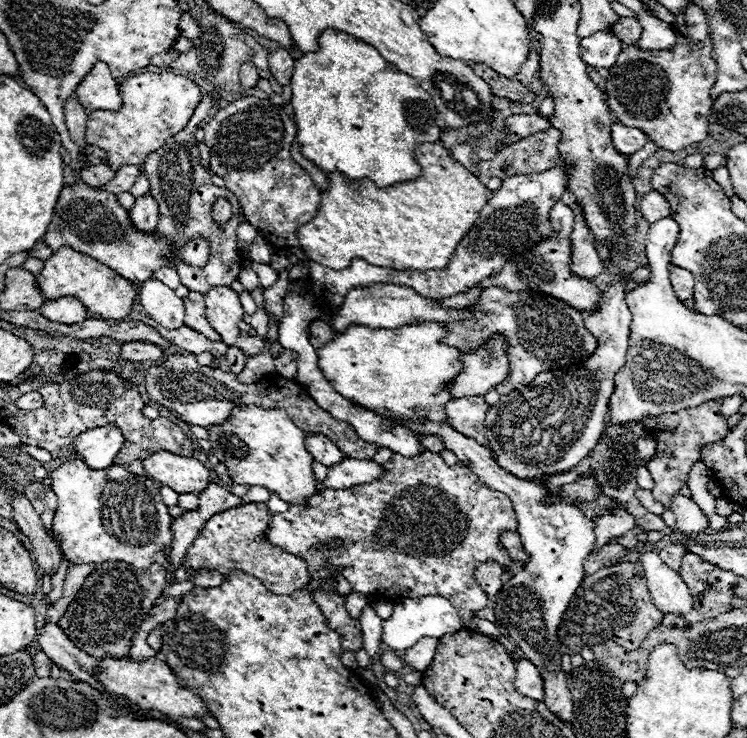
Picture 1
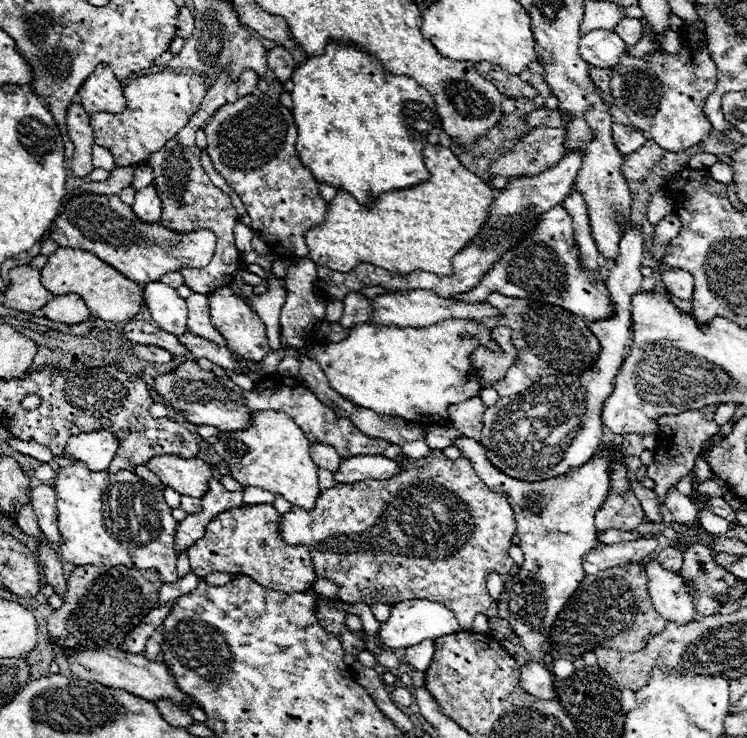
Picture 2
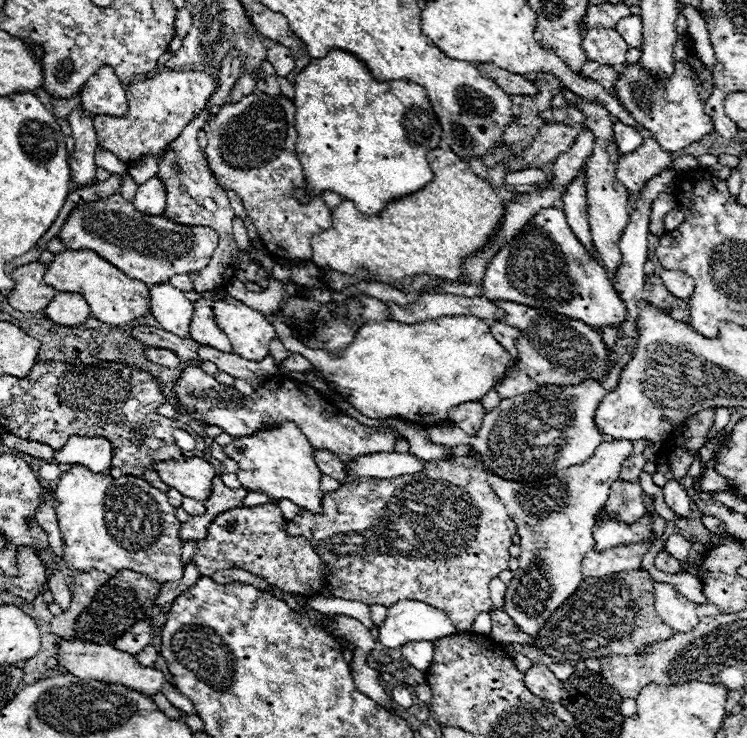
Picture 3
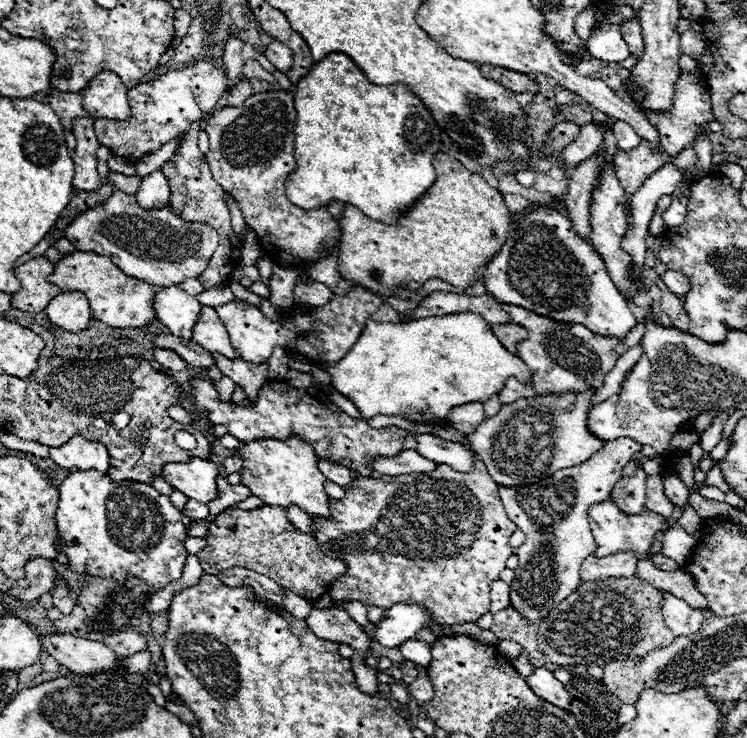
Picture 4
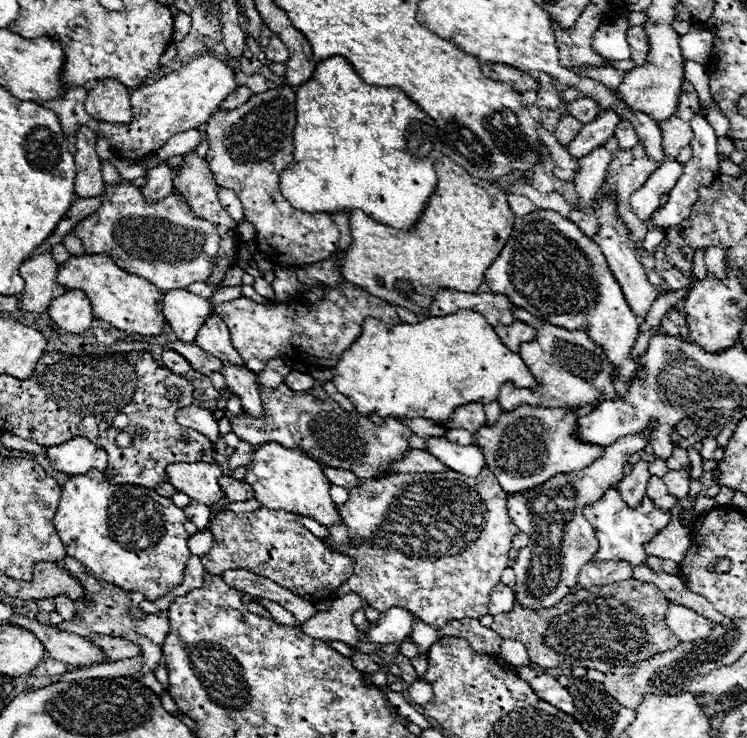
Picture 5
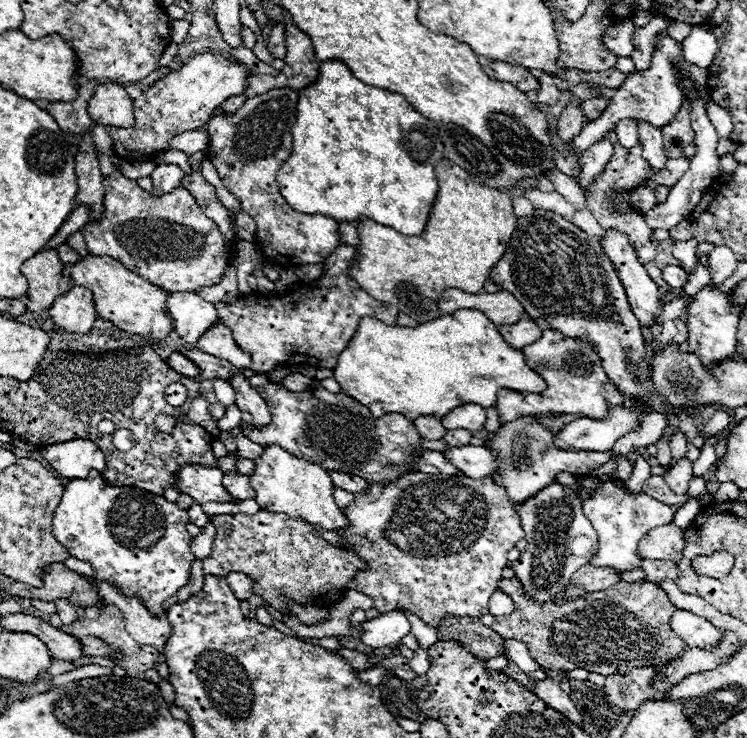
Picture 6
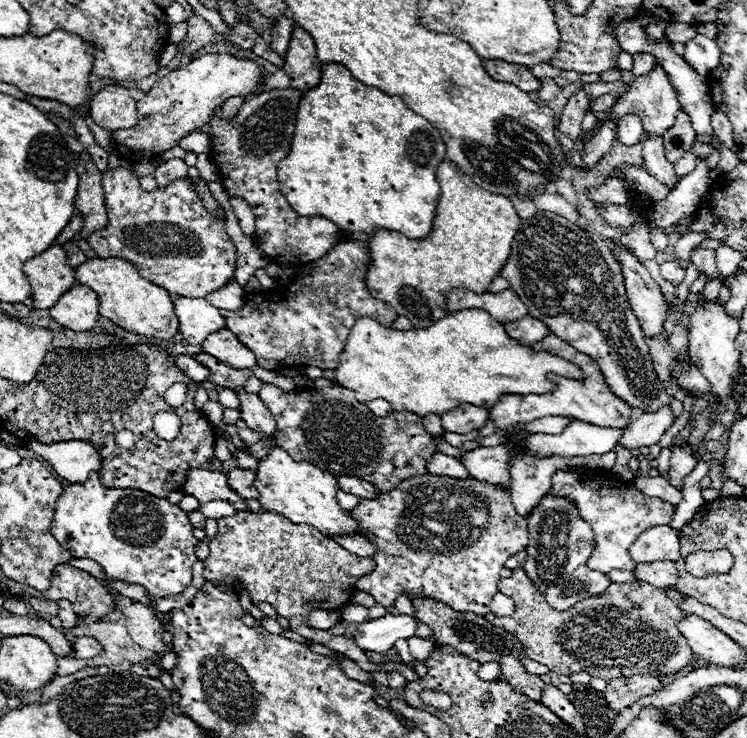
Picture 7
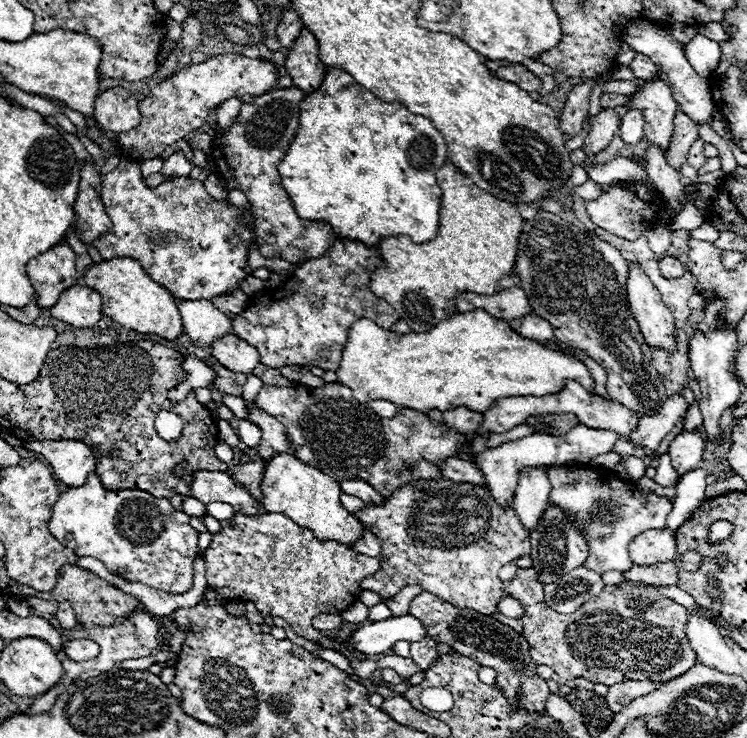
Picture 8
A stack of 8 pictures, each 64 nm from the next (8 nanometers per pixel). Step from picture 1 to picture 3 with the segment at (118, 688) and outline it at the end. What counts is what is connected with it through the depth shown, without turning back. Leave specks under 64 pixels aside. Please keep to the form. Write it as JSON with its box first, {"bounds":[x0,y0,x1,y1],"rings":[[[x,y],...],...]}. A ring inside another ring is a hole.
{"bounds":[58,640,166,696],"rings":[[[58,640],[58,660],[62,662],[62,666],[78,676],[78,678],[92,678],[92,680],[102,680],[102,682],[110,682],[110,684],[124,684],[128,688],[136,688],[148,696],[160,692],[162,684],[166,682],[166,676],[160,670],[154,668],[142,668],[132,654],[120,652],[116,648],[112,648],[110,644],[92,644],[92,642],[84,642],[84,640]]]}

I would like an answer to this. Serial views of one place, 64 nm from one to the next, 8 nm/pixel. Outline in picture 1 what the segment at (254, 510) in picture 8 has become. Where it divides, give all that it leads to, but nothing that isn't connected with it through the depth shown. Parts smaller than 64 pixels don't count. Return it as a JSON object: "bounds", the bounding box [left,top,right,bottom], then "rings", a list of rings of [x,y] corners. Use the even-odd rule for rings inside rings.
{"bounds":[142,450,210,496],"rings":[[[160,450],[142,460],[142,464],[152,480],[174,488],[178,494],[196,492],[198,496],[210,482],[208,468],[196,458],[176,456]]]}

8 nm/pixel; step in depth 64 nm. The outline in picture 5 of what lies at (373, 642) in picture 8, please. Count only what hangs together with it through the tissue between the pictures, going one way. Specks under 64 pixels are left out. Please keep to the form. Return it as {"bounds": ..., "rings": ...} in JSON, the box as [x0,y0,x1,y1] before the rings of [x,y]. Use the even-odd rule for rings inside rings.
{"bounds":[366,608,414,644],"rings":[[[390,608],[380,614],[376,622],[372,622],[372,626],[366,630],[366,640],[374,644],[402,642],[412,632],[412,618],[414,614],[404,608]]]}

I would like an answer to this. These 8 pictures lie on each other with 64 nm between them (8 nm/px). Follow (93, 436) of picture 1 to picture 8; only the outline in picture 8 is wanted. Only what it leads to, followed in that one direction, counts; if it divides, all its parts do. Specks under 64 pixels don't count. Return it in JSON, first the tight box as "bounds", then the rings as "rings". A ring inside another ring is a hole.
{"bounds":[26,440,96,486],"rings":[[[32,440],[26,444],[28,450],[42,454],[52,466],[54,476],[66,486],[82,486],[86,476],[94,472],[96,458],[92,450],[78,440],[60,440],[60,442],[44,442]]]}

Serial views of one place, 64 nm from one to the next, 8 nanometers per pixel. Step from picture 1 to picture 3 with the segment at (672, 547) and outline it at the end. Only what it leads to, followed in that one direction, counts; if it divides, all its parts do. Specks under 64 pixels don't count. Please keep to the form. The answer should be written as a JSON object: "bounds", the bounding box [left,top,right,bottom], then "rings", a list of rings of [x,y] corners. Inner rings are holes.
{"bounds":[656,552,682,574],"rings":[[[660,552],[660,554],[656,556],[656,568],[662,570],[662,572],[666,572],[666,574],[676,574],[682,566],[680,566],[680,562],[678,562],[676,558],[672,558],[668,552]]]}

